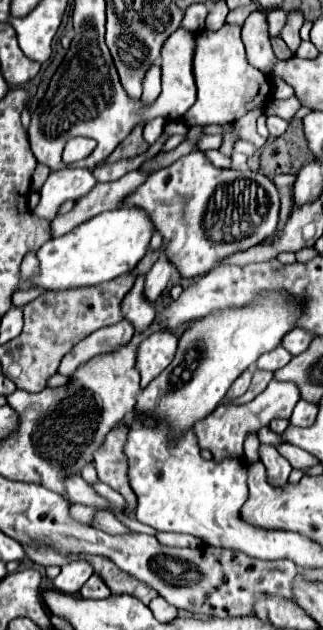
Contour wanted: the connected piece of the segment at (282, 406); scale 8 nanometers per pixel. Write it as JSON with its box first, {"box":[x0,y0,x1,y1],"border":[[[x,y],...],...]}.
{"box":[195,380,301,460],"border":[[[271,380],[269,386],[251,402],[235,406],[235,404],[219,404],[209,416],[195,422],[195,434],[199,438],[199,446],[213,452],[213,460],[223,460],[227,456],[243,458],[243,440],[249,432],[257,432],[261,426],[267,426],[273,418],[291,418],[295,404],[301,400],[299,388],[291,382]]]}

